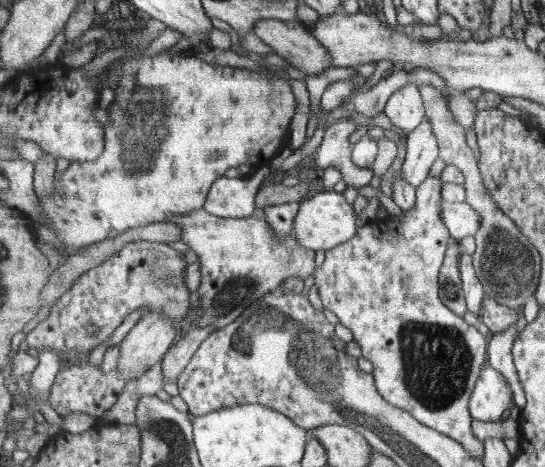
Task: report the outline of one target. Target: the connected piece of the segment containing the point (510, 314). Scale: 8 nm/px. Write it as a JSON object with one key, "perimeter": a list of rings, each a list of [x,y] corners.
{"perimeter":[[[486,296],[482,303],[480,315],[481,326],[489,332],[490,336],[504,333],[508,327],[520,321],[520,313],[515,309],[500,305],[498,301]]]}

